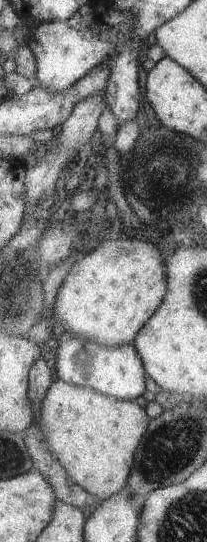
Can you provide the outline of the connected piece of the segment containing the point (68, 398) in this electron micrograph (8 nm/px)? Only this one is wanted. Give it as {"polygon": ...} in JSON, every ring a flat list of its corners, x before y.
{"polygon":[[57,377,43,401,42,414,36,419,41,424,51,452,62,460,66,474,102,501,128,486,138,447,151,421,144,407,138,406,135,401,120,400,90,387,67,383]]}

